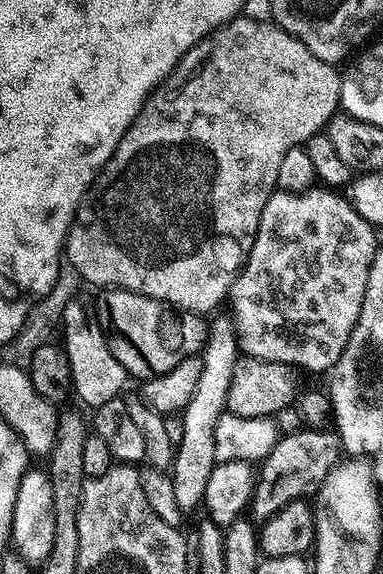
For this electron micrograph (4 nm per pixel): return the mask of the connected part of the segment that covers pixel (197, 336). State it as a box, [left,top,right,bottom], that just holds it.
[96,287,207,382]

